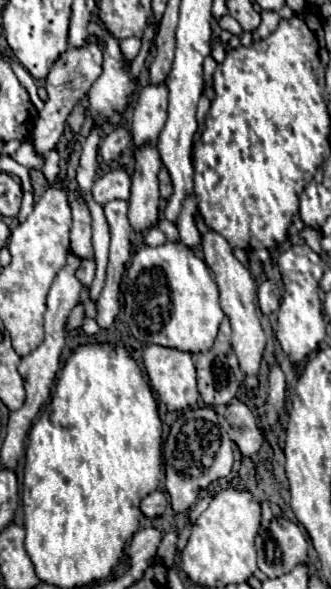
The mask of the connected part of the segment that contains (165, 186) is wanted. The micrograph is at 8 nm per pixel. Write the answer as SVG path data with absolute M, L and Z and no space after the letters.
M165 168L159 170L159 190L161 190L161 198L169 198L171 192L173 192L173 186L171 186L171 180L169 180L169 172L165 172Z

